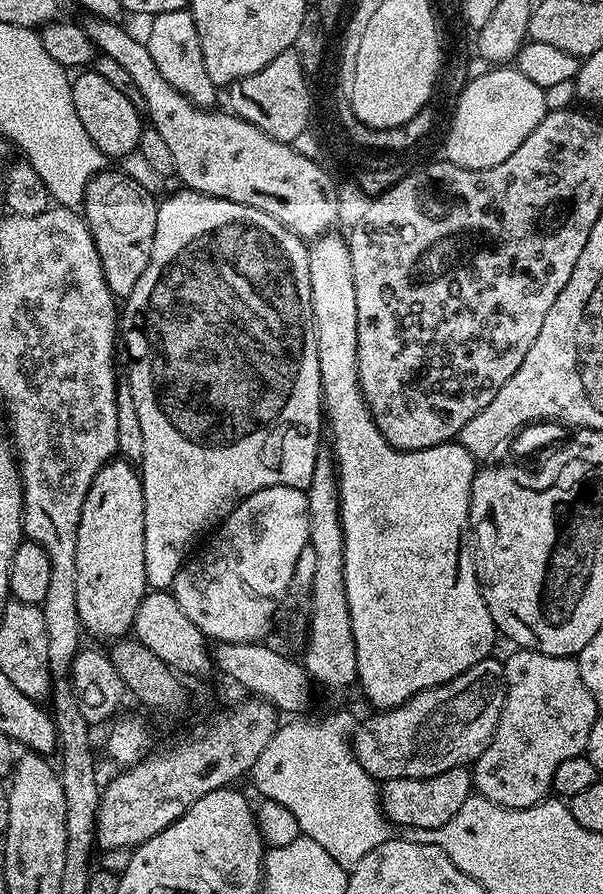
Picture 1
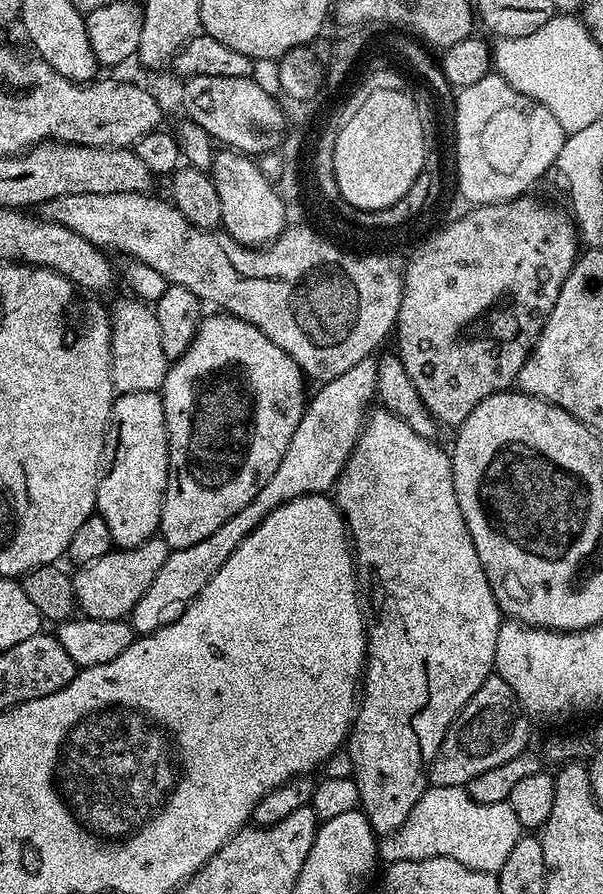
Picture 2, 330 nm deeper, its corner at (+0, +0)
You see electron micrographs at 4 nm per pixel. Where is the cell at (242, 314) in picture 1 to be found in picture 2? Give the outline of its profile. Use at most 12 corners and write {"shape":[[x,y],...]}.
{"shape":[[205,315],[158,390],[172,550],[278,470],[306,377]]}

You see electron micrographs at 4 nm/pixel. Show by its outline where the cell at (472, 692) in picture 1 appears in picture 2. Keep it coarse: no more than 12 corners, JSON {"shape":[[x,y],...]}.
{"shape":[[495,674],[427,765],[465,787],[525,751],[529,713]]}

